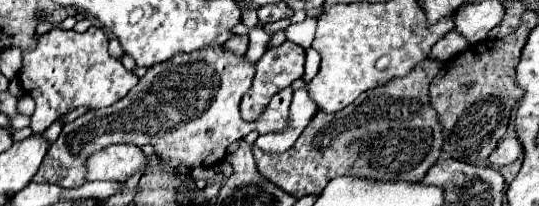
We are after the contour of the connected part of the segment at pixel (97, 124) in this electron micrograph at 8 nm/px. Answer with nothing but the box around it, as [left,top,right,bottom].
[33,45,293,187]

